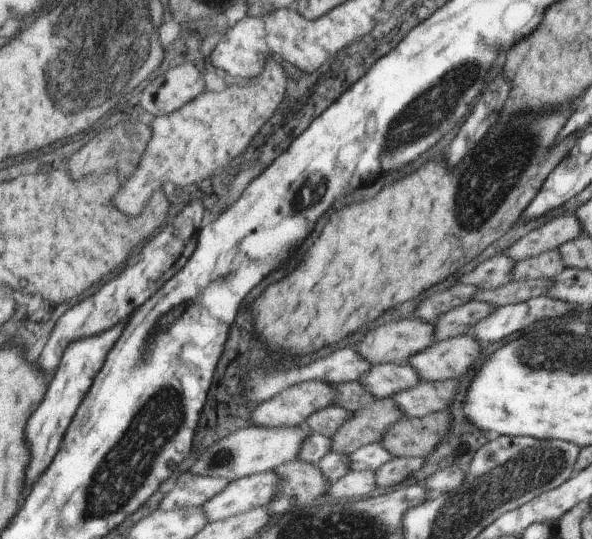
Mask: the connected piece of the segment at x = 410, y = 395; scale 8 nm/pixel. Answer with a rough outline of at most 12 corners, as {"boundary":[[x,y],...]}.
{"boundary":[[458,380],[422,381],[393,395],[406,417],[449,410]]}

